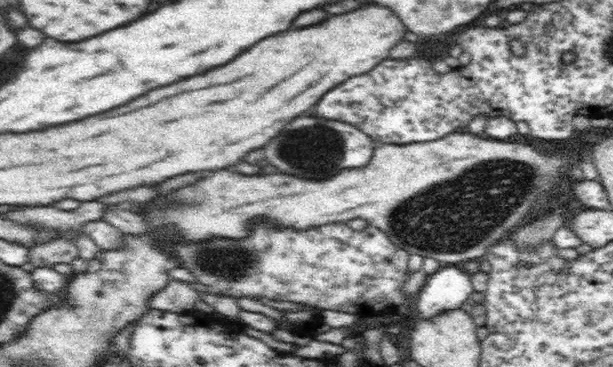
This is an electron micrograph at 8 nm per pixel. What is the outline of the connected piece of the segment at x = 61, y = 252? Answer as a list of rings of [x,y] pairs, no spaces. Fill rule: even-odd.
[[[67,239],[50,240],[42,245],[32,245],[28,252],[30,252],[28,268],[48,267],[57,263],[70,264],[73,259],[79,257],[79,249],[75,242]]]

